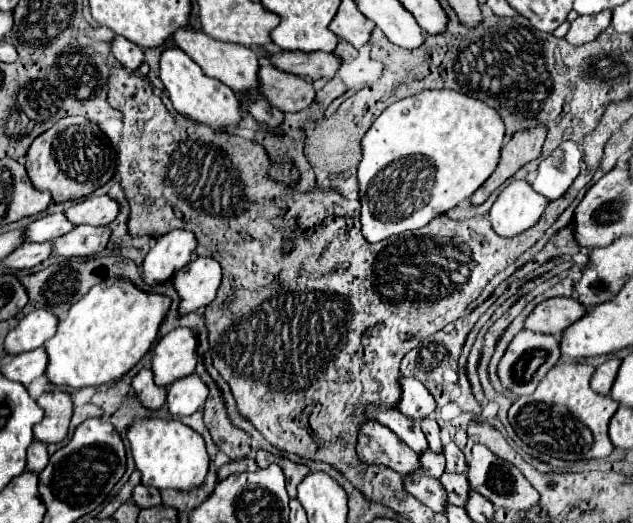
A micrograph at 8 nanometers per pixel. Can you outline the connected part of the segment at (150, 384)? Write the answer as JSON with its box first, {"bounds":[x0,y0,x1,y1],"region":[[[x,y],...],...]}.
{"bounds":[132,368,166,410],"region":[[[142,368],[134,376],[132,386],[136,390],[136,396],[142,400],[142,404],[150,410],[158,410],[166,402],[166,386],[158,386],[154,382],[154,374],[150,368]]]}

